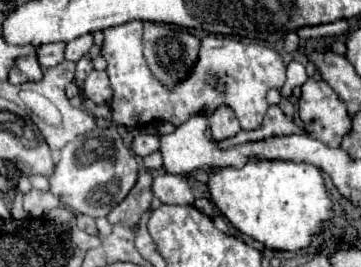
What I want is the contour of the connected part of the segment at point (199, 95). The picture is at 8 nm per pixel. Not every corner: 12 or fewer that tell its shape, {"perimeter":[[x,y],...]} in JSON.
{"perimeter":[[142,22],[104,30],[118,126],[180,126],[218,106],[242,130],[282,88],[274,48],[208,34],[170,90],[142,56]]}

